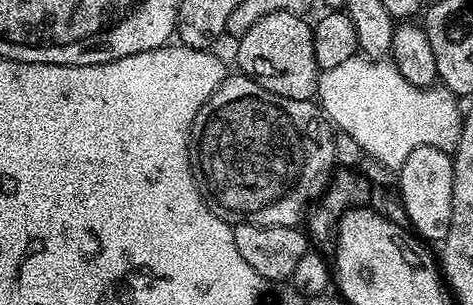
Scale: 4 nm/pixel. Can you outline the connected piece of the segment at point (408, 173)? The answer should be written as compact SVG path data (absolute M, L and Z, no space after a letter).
M422 146L413 148L413 152L409 152L405 164L398 167L399 194L403 197L403 210L407 213L408 218L406 221L410 223L414 233L420 239L441 240L447 234L451 201L453 200L453 164L451 160L452 155L446 150Z

